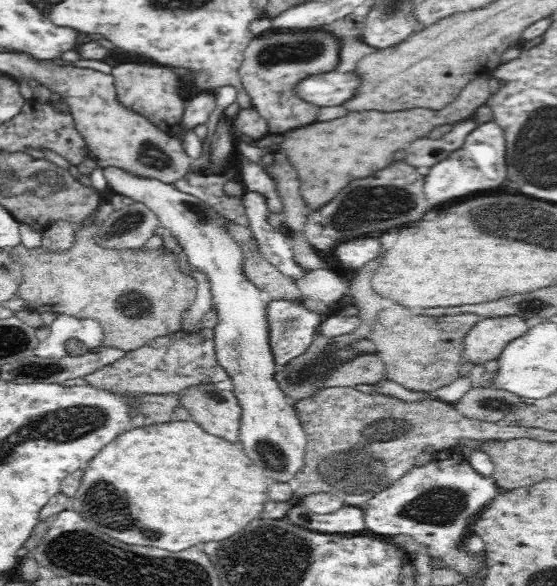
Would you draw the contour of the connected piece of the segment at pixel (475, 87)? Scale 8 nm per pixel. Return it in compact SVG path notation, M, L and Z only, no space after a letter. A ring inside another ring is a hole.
M477 74L476 77L477 79L474 77L463 84L452 101L441 109L413 108L397 113L348 113L331 121L283 131L283 141L275 145L273 150L283 153L289 164L297 169L301 183L300 195L305 206L311 211L321 209L353 179L365 178L389 167L393 163L393 154L404 150L412 141L427 139L435 128L442 125L453 126L459 121L471 119L473 111L483 106L491 93L486 74Z

